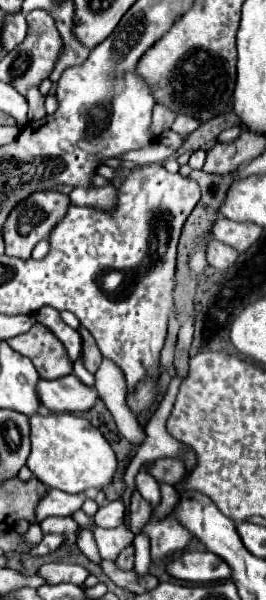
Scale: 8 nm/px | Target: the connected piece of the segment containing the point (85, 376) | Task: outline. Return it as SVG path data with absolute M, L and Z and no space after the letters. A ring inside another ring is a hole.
M80 355L80 357L74 363L73 372L75 375L77 375L79 380L81 380L81 382L85 382L87 386L93 386L93 384L95 384L95 378L93 378L93 374L87 371L87 369L84 367L82 355Z

